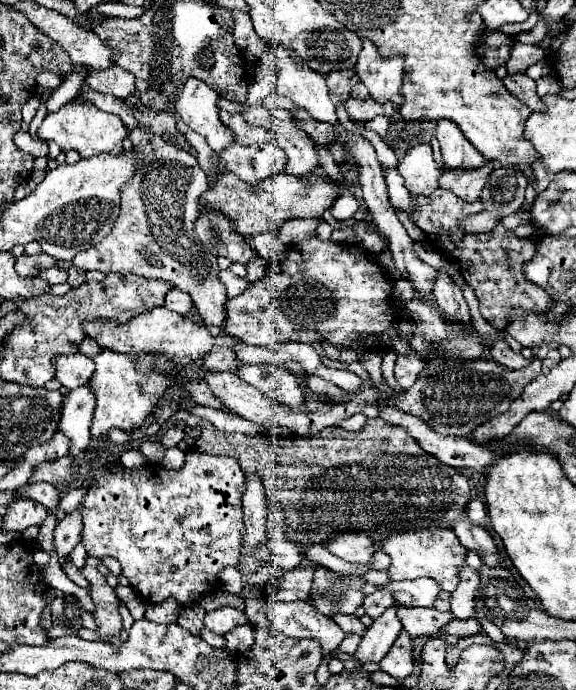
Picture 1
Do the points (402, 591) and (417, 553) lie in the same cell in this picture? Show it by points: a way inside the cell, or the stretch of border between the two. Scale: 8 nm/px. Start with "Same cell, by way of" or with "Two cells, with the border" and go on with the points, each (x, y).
Two cells, with the border (390, 581), (407, 581), (427, 577), (436, 580), (440, 584), (442, 590)

